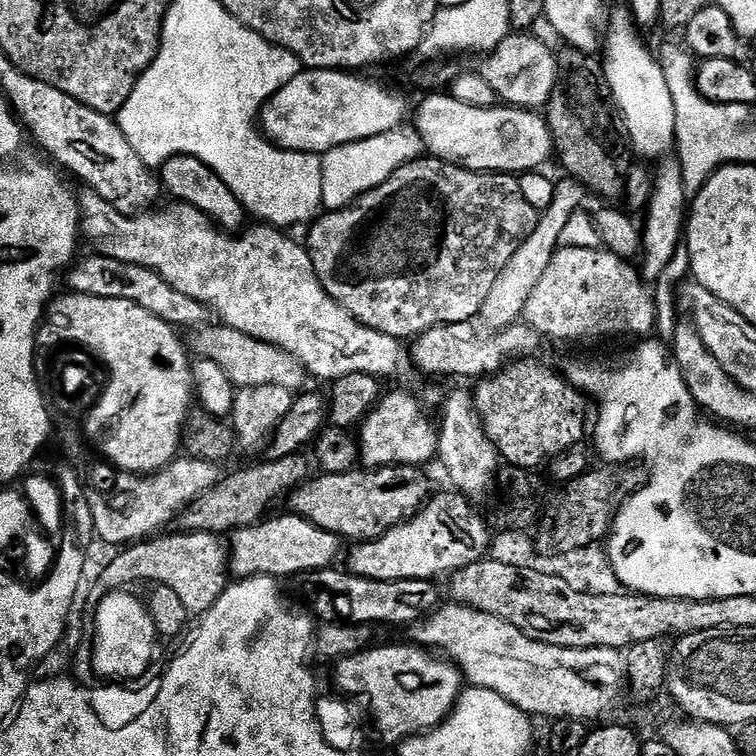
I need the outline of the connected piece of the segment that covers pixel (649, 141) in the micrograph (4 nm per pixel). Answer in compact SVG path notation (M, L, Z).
M627 11L616 12L613 16L611 13L606 24L606 35L602 40L602 67L616 107L620 109L620 117L624 119L631 151L637 157L640 155L645 161L653 162L659 156L671 153L676 147L674 98L670 98L670 86L659 59L648 53L639 34L641 35Z

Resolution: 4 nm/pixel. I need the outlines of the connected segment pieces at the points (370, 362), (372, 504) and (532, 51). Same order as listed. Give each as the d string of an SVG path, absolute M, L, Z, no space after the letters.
M95 194L89 197L88 201L85 199L80 205L82 232L87 239L88 236L92 239L96 247L93 249L99 255L154 270L166 278L174 290L182 290L182 294L202 302L208 307L209 313L216 315L217 312L220 315L217 316L219 323L234 330L242 330L242 334L250 334L250 338L258 338L294 354L294 358L302 362L309 377L317 376L320 380L335 382L346 374L365 372L377 378L385 378L399 370L401 341L360 324L341 304L334 302L334 298L326 294L314 270L314 262L310 262L307 247L301 241L299 244L291 240L287 231L260 222L255 225L257 228L245 227L239 234L233 234L221 230L212 217L194 206L179 202L169 203L169 208L161 212L145 210L135 216L123 216L102 197Z
M397 464L391 468L316 474L292 489L286 504L292 507L289 508L291 515L301 516L306 522L339 536L341 541L376 540L416 515L428 503L430 491L424 471L414 464Z
M536 34L508 35L494 51L481 59L484 61L478 65L478 71L505 105L540 110L547 105L556 88L557 53L551 52L538 37L532 35Z

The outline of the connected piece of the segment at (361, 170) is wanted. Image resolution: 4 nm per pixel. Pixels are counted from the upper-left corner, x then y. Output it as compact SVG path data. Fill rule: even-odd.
M397 130L376 136L371 142L331 148L322 156L322 205L329 212L353 204L371 188L382 186L390 174L425 155L422 138L415 131Z

